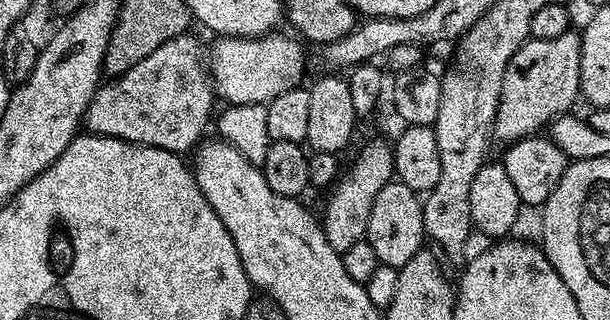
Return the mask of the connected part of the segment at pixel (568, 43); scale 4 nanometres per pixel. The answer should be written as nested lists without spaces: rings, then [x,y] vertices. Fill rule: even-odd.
[[[569,29],[562,37],[553,39],[529,38],[510,57],[500,86],[500,104],[492,120],[492,134],[504,145],[537,134],[559,115],[571,112],[580,94],[580,35]]]

